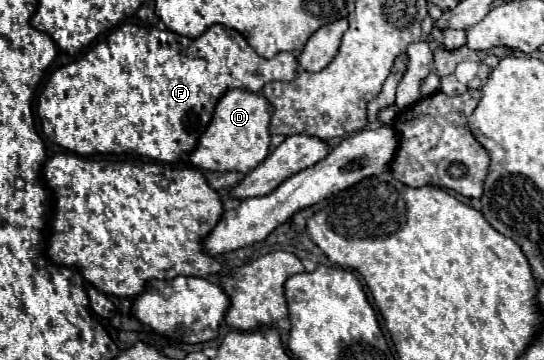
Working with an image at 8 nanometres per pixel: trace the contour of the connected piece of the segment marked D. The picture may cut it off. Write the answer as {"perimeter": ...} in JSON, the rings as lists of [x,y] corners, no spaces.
{"perimeter":[[[228,90],[218,100],[208,128],[198,138],[196,150],[190,154],[190,162],[206,170],[216,170],[216,172],[236,170],[248,174],[268,156],[268,144],[270,144],[268,120],[270,120],[270,106],[264,96],[246,90]]]}

